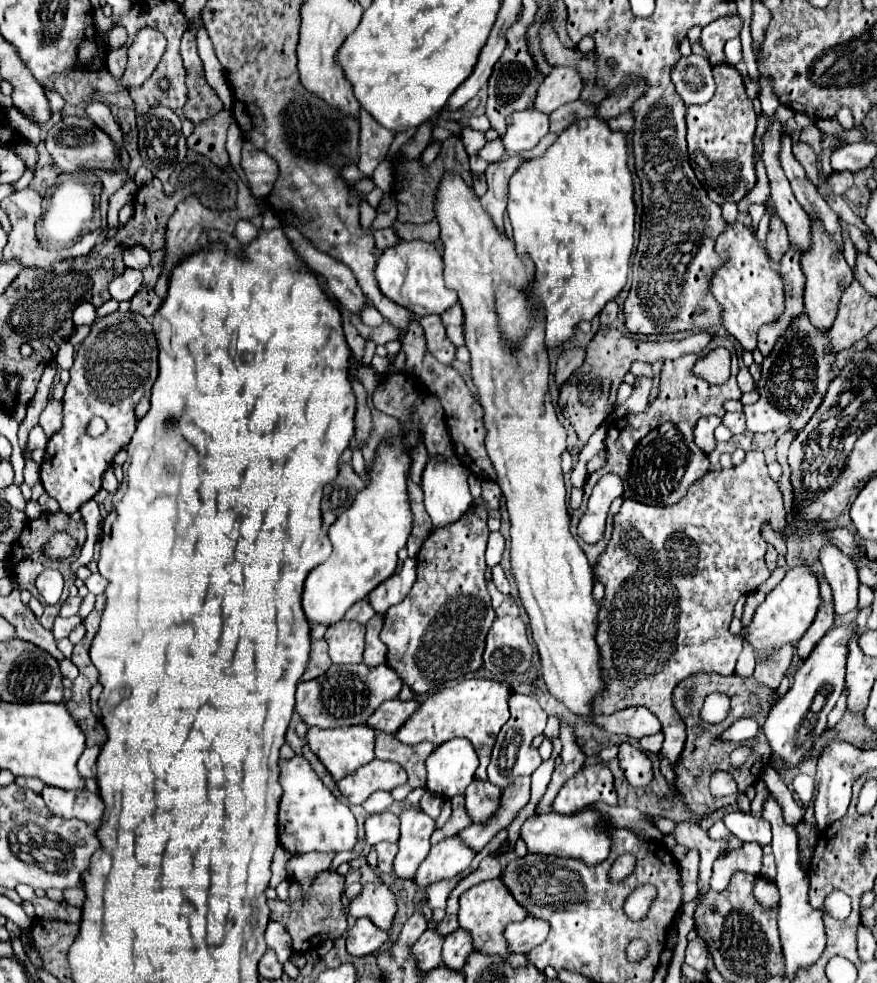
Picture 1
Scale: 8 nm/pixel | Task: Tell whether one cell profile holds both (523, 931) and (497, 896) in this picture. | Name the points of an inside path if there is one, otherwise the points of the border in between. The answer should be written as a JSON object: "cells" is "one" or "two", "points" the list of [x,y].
{"cells":"two","points":[[528,916],[523,921],[512,922],[503,929],[507,951],[511,954],[521,953],[528,956]]}

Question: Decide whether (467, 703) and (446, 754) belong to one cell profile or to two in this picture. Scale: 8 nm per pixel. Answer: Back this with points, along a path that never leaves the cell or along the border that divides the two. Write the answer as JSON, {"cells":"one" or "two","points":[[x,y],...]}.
{"cells":"two","points":[[436,748],[451,739],[468,739],[473,744],[473,749],[475,749],[475,753],[477,753],[479,758],[479,768],[475,777]]}

